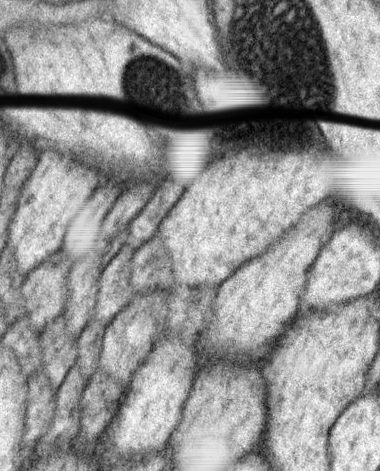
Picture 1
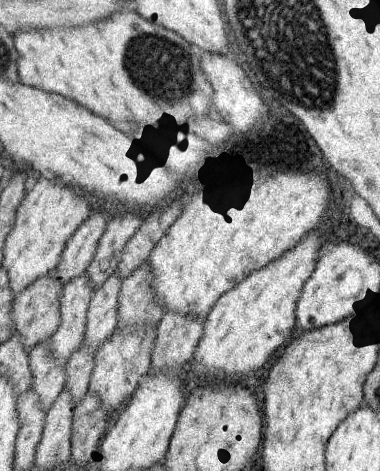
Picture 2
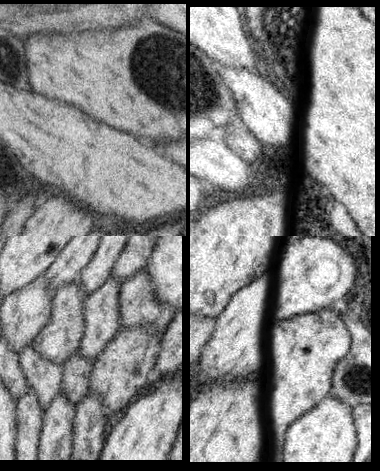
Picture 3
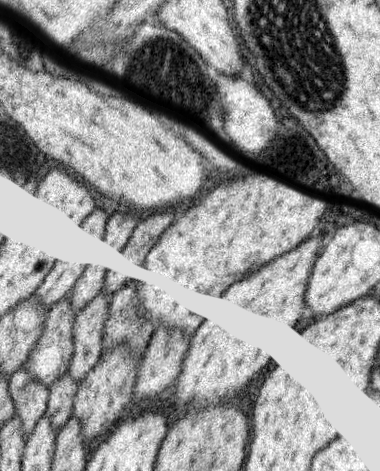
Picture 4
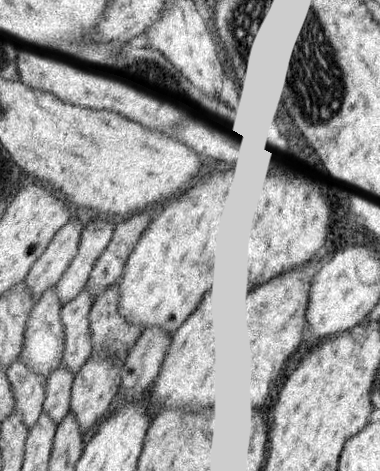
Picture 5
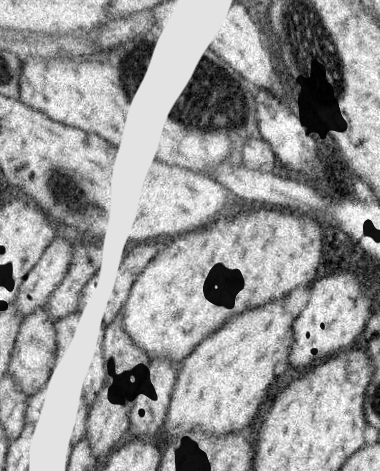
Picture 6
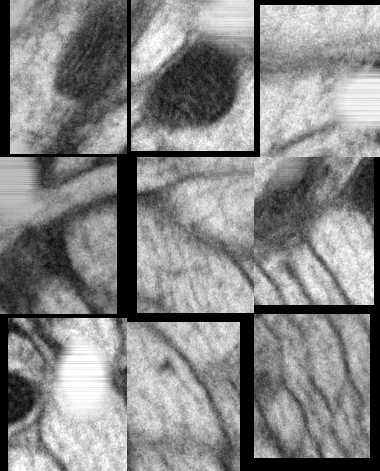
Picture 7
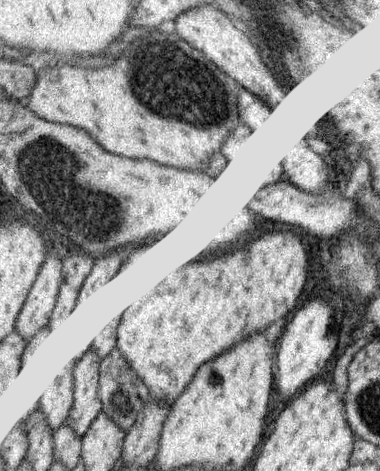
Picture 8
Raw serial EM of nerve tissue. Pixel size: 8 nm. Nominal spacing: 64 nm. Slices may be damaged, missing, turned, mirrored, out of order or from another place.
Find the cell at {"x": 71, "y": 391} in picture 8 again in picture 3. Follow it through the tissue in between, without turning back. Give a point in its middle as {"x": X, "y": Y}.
{"x": 64, "y": 337}

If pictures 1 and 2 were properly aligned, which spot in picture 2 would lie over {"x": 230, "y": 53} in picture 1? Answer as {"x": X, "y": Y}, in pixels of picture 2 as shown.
{"x": 232, "y": 30}

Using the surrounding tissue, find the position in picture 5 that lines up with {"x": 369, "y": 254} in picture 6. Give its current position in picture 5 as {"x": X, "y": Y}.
{"x": 370, "y": 237}

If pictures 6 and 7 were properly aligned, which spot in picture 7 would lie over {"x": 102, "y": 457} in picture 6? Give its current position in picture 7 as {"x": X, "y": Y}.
{"x": 285, "y": 441}

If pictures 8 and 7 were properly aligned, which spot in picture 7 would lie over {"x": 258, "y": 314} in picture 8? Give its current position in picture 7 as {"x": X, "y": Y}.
{"x": 147, "y": 293}

